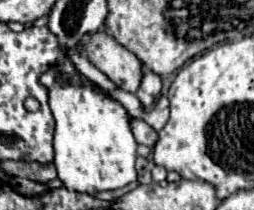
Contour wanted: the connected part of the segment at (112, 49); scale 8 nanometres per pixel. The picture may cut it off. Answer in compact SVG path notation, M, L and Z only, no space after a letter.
M108 33L84 37L84 49L90 63L94 63L108 79L128 93L136 93L142 81L142 63L138 57L114 41Z

